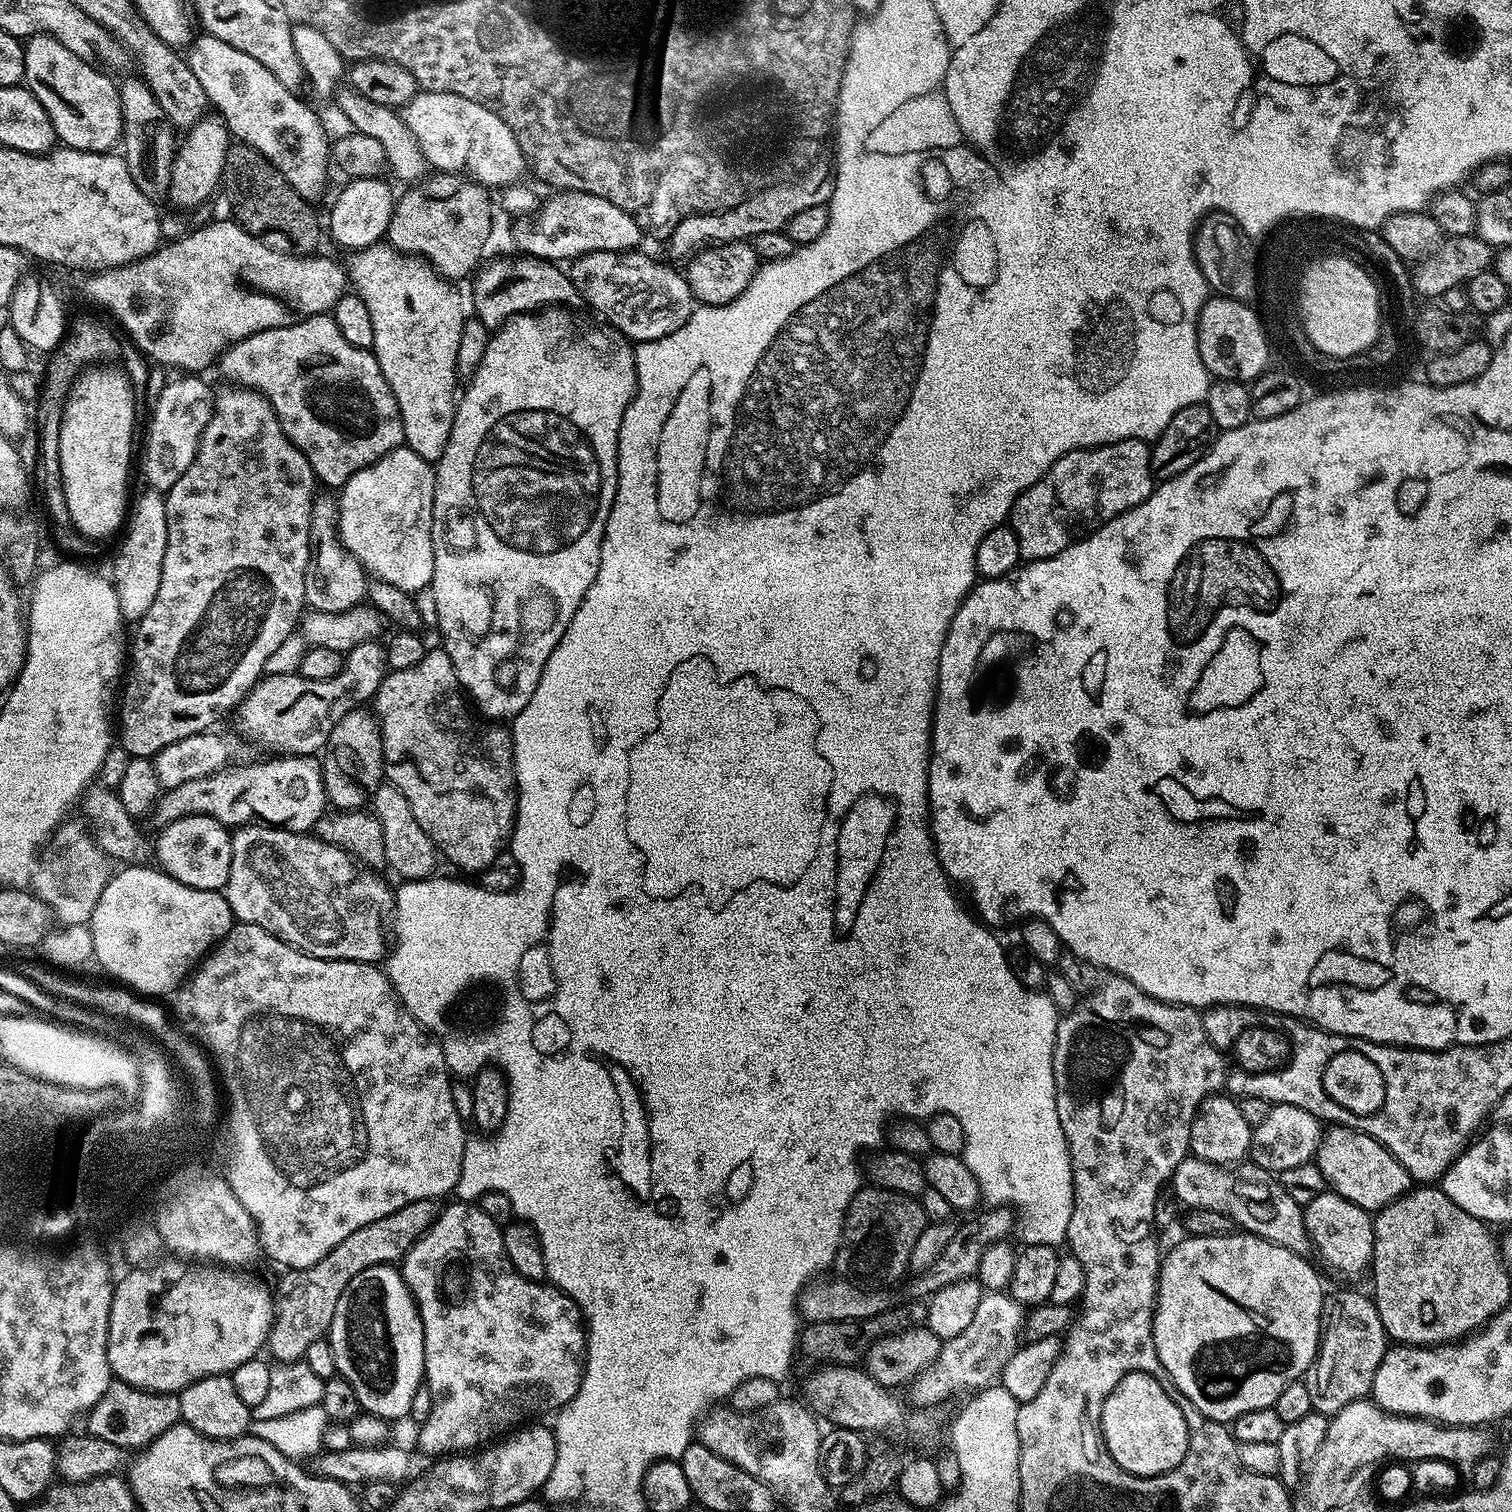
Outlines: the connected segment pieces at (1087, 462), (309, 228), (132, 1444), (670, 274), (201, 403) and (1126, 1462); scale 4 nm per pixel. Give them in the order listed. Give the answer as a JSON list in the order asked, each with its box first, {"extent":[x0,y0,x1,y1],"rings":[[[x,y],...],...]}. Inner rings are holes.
[{"extent":[1010,440,1154,561],"rings":[[[1123,440],[1122,442],[1114,442],[1113,444],[1101,444],[1099,448],[1087,448],[1085,446],[1080,446],[1077,447],[1075,452],[1063,453],[1058,457],[1057,460],[1052,461],[1052,464],[1049,466],[1049,468],[1047,468],[1043,476],[1036,479],[1033,484],[1029,484],[1027,490],[1021,492],[1017,500],[1012,501],[1010,527],[1013,534],[1015,534],[1015,536],[1018,538],[1018,550],[1020,551],[1021,557],[1023,557],[1025,561],[1045,560],[1054,554],[1058,554],[1062,550],[1066,550],[1077,539],[1078,533],[1076,533],[1076,531],[1078,531],[1083,524],[1088,524],[1091,522],[1091,520],[1096,520],[1095,523],[1097,525],[1102,525],[1106,522],[1110,522],[1114,518],[1118,518],[1118,514],[1122,514],[1134,506],[1138,506],[1146,498],[1150,498],[1153,487],[1154,477],[1152,471],[1150,470],[1150,448],[1145,441]]]},{"extent":[222,146,322,254],"rings":[[[245,146],[229,147],[224,163],[224,178],[222,181],[222,192],[228,195],[228,204],[232,207],[231,219],[235,220],[240,227],[245,228],[253,234],[265,234],[264,232],[281,232],[290,243],[291,247],[300,254],[312,254],[317,251],[320,244],[320,228],[322,232],[322,220],[316,217],[316,212],[311,203],[303,200],[295,192],[293,186],[282,176],[278,169],[271,164],[262,154]],[[259,176],[268,176],[268,184],[259,184],[256,179]]]},{"extent":[87,1379,181,1450],"rings":[[[113,1379],[106,1394],[102,1394],[102,1398],[98,1398],[98,1402],[87,1413],[87,1420],[87,1435],[102,1438],[102,1442],[110,1442],[122,1450],[139,1450],[158,1438],[158,1434],[170,1430],[170,1426],[181,1423],[180,1398],[176,1394],[145,1392],[143,1388]]]},{"extent":[567,251,694,344],"rings":[[[592,251],[577,256],[567,269],[583,303],[606,316],[615,331],[636,344],[654,341],[678,330],[694,307],[687,277],[641,252]]]},{"extent":[144,374,214,494],"rings":[[[184,374],[181,375],[181,380],[172,380],[168,385],[165,386],[164,389],[160,392],[160,397],[157,400],[154,400],[154,403],[150,408],[150,419],[146,425],[146,431],[148,431],[148,441],[144,444],[144,480],[149,484],[151,491],[156,494],[166,494],[169,490],[174,486],[174,482],[178,482],[178,478],[182,478],[182,474],[186,474],[186,470],[190,466],[190,462],[194,462],[194,454],[198,450],[198,446],[200,445],[200,439],[202,438],[202,434],[206,430],[206,422],[210,422],[210,418],[212,417],[212,401],[214,399],[213,389],[208,389],[208,384],[196,374]]]},{"extent":[1100,1372,1189,1476],"rings":[[[1131,1372],[1118,1382],[1110,1397],[1103,1403],[1100,1423],[1109,1454],[1124,1470],[1135,1476],[1168,1473],[1181,1464],[1189,1448],[1189,1432],[1182,1412],[1175,1406],[1172,1396],[1166,1394],[1163,1383],[1145,1372]]]}]

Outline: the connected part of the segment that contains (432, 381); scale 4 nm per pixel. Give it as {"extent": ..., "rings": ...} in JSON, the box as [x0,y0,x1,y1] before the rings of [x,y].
{"extent":[346,242,466,462],"rings":[[[387,242],[372,244],[369,248],[357,248],[351,253],[352,256],[346,263],[346,280],[349,285],[354,287],[355,295],[362,298],[362,302],[366,302],[366,310],[370,310],[370,322],[374,322],[374,342],[371,351],[374,353],[378,366],[382,370],[382,378],[386,378],[386,382],[390,386],[390,390],[394,394],[394,398],[400,407],[400,417],[404,423],[404,444],[410,450],[414,450],[414,454],[418,454],[418,458],[435,462],[442,458],[442,454],[446,450],[446,442],[450,438],[450,430],[454,426],[454,414],[456,413],[456,405],[458,403],[458,388],[456,392],[456,378],[458,379],[457,362],[459,342],[463,334],[464,321],[466,319],[466,300],[460,297],[460,292],[453,281],[443,277],[427,260],[422,256],[414,256],[407,252],[400,252],[397,248],[393,248]]]}

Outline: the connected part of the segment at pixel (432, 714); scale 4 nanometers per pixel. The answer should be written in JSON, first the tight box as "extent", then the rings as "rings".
{"extent":[374,646,516,868],"rings":[[[436,646],[433,652],[432,649],[425,651],[422,662],[418,662],[406,670],[389,671],[385,675],[384,681],[378,686],[374,697],[375,704],[374,715],[380,721],[380,737],[384,747],[384,775],[387,783],[398,789],[402,798],[406,798],[406,802],[410,802],[410,810],[414,810],[414,818],[418,822],[418,826],[422,826],[424,833],[432,839],[432,843],[442,853],[443,859],[445,856],[450,863],[457,864],[460,868],[466,867],[467,864],[480,864],[479,866],[492,864],[494,858],[498,858],[498,854],[505,851],[506,845],[512,838],[512,828],[516,825],[516,759],[512,757],[514,746],[512,745],[511,731],[503,723],[489,722],[484,718],[475,720],[468,713],[469,705],[466,703],[465,693],[454,674],[454,662],[450,662],[450,658],[440,646]]]}

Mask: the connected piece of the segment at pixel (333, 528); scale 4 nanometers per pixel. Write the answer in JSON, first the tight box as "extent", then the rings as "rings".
{"extent":[304,495,369,612],"rings":[[[317,495],[312,502],[310,514],[310,542],[308,543],[308,577],[306,578],[306,590],[304,591],[305,605],[314,612],[342,612],[361,603],[368,591],[369,577],[360,560],[354,558],[354,554],[344,544],[340,537],[340,506],[335,495]]]}

